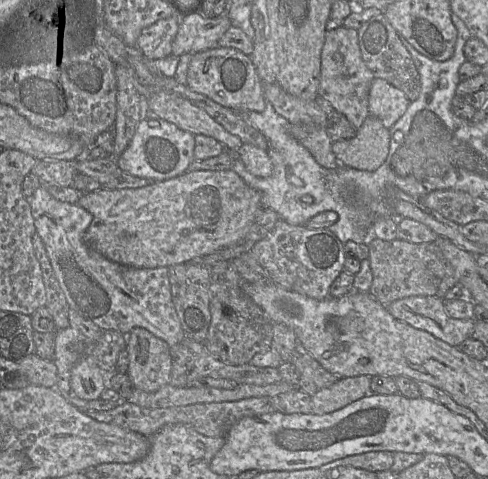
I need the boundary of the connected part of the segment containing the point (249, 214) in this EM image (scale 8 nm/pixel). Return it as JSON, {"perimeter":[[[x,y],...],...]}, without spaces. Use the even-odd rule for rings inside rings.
{"perimeter":[[[197,170],[185,172],[177,177],[156,181],[139,188],[125,189],[104,189],[100,188],[94,192],[82,193],[77,204],[93,216],[92,221],[83,235],[84,243],[94,251],[114,262],[132,266],[136,268],[157,268],[170,267],[175,264],[181,264],[193,259],[200,259],[202,256],[213,253],[214,251],[229,246],[241,239],[253,223],[258,211],[261,209],[261,194],[257,190],[248,186],[244,180],[233,170],[208,171]]]}

